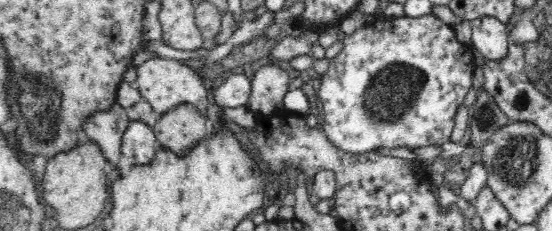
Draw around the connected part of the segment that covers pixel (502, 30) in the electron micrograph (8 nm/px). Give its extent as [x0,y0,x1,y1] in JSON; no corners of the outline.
[471,16,510,63]

